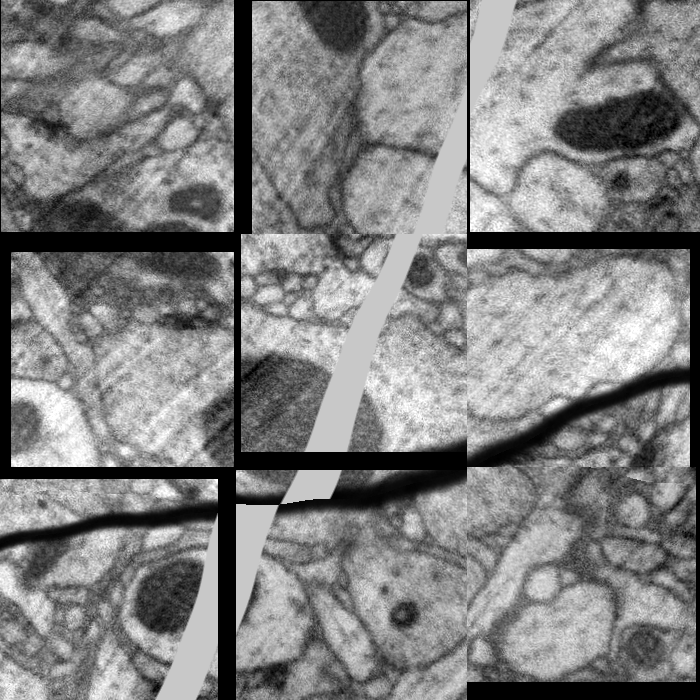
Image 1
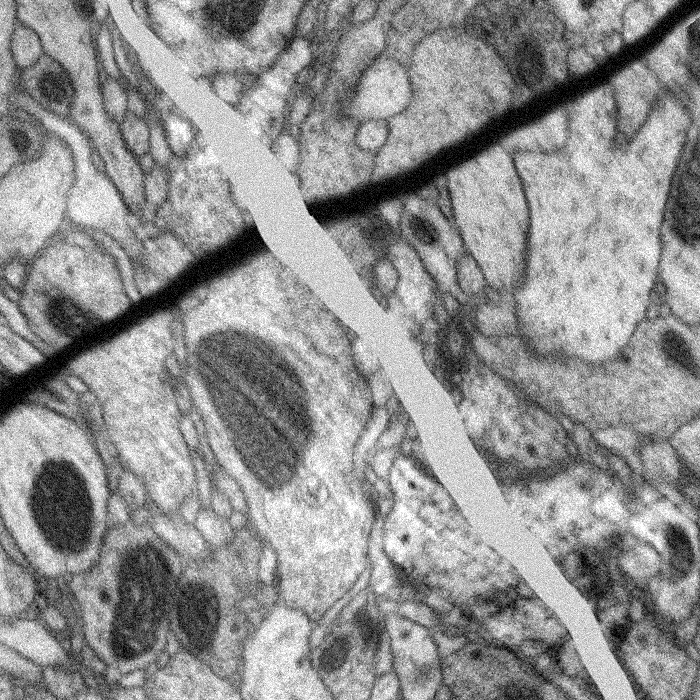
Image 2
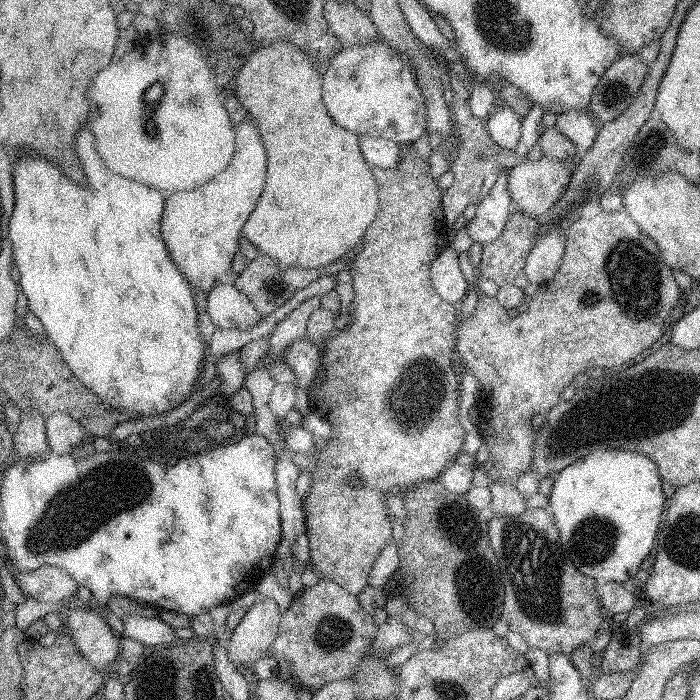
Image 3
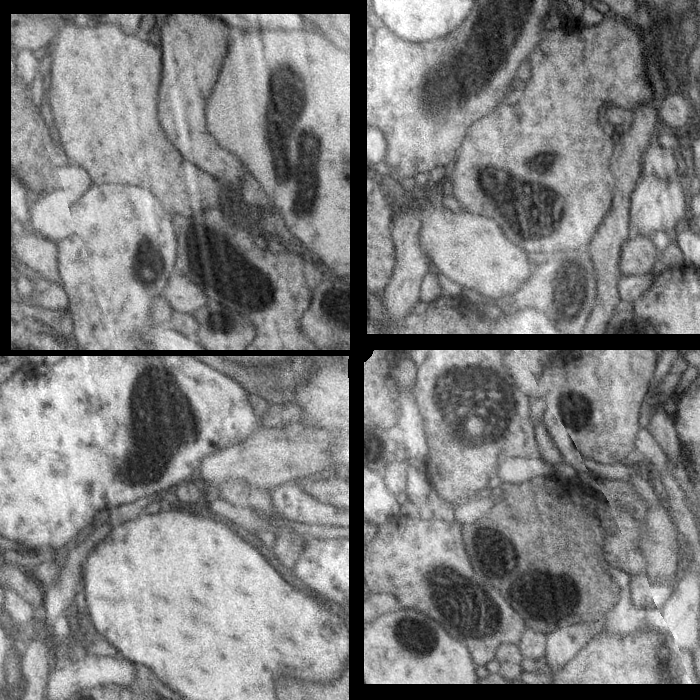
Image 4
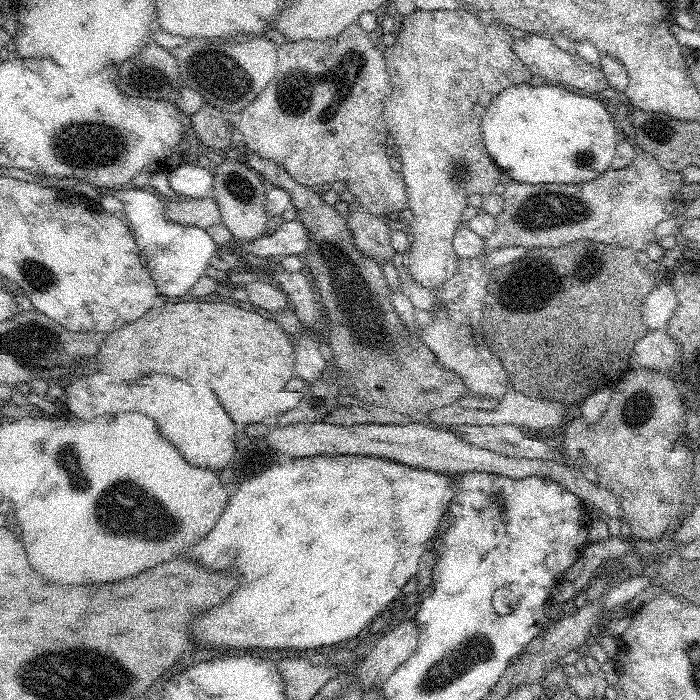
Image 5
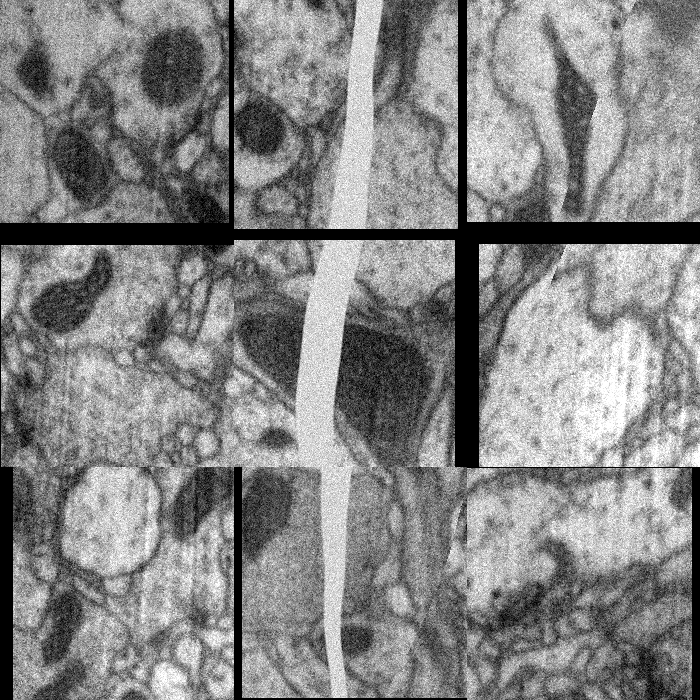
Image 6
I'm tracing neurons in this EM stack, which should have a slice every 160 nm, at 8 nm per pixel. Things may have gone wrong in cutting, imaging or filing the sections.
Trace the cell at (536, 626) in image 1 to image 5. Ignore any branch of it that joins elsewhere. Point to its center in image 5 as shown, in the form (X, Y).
(323, 0)

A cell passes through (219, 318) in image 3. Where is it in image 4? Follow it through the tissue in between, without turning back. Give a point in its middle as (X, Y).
(73, 676)

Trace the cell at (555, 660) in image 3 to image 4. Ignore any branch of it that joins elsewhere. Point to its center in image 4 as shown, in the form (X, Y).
(368, 492)

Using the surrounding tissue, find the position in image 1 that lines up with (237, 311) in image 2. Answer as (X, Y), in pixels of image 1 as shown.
(387, 430)

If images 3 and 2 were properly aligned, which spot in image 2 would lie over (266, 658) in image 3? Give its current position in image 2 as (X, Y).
(401, 672)

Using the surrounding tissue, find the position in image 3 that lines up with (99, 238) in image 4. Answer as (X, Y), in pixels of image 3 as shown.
(386, 99)

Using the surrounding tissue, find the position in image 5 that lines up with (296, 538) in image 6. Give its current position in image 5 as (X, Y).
(554, 326)

